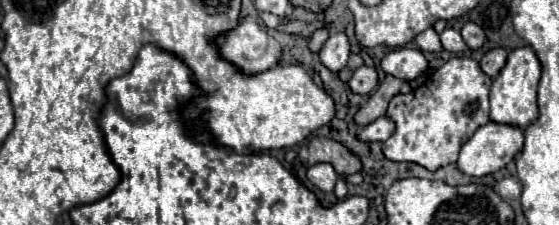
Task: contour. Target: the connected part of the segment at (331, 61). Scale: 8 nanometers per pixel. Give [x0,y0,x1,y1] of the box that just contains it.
[320,32,350,72]

